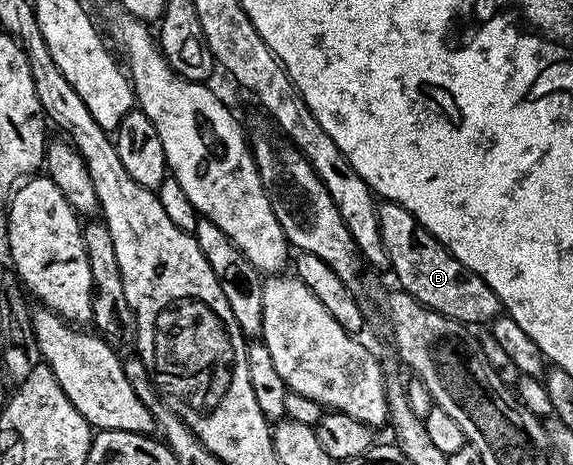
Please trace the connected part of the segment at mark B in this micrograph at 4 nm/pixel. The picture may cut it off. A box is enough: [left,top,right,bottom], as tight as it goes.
[379,203,501,326]

